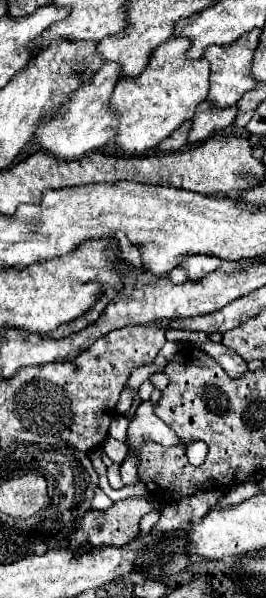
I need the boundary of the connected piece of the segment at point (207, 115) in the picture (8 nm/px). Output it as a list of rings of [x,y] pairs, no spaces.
[[[201,102],[195,110],[193,120],[191,120],[193,126],[191,126],[187,142],[197,144],[197,142],[207,140],[213,132],[225,130],[233,122],[235,116],[237,116],[235,106],[231,106],[231,108],[211,108],[207,102]]]

